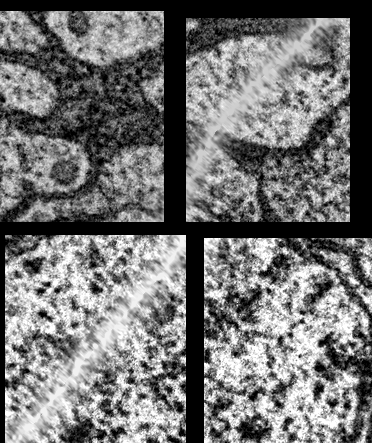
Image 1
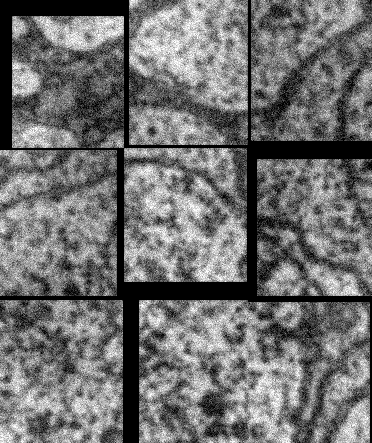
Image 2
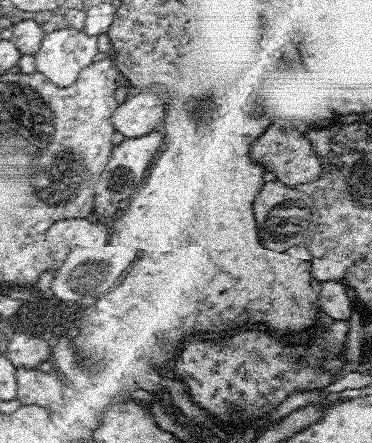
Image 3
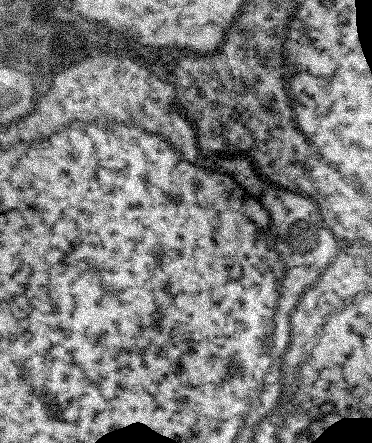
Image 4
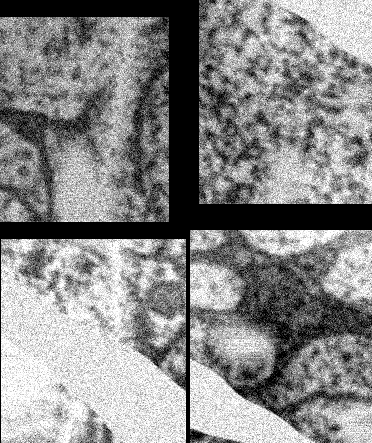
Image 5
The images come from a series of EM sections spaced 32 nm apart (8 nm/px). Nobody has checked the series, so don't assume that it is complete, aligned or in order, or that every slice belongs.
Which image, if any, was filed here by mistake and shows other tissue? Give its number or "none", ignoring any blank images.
3

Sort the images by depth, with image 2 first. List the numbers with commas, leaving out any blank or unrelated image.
2, 1, 5, 4

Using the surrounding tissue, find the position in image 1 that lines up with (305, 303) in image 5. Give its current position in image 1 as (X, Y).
(126, 112)

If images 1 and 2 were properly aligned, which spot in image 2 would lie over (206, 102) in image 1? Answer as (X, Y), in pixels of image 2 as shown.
(185, 52)

